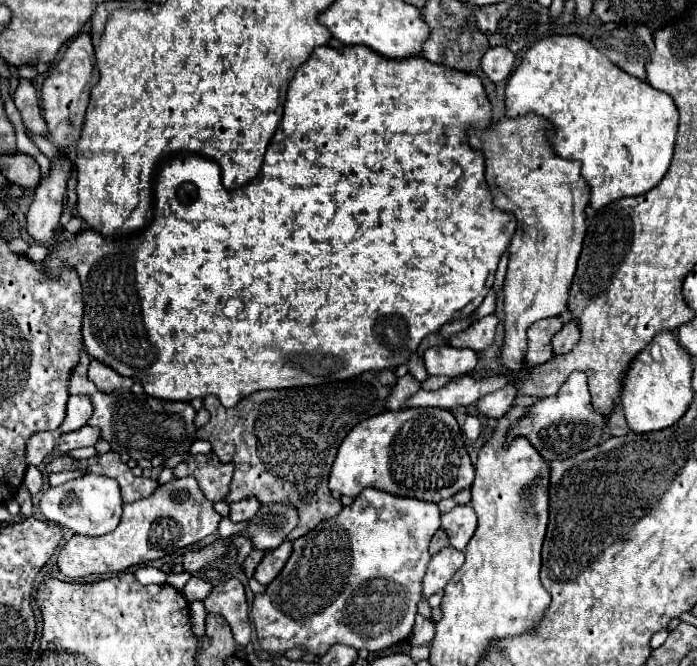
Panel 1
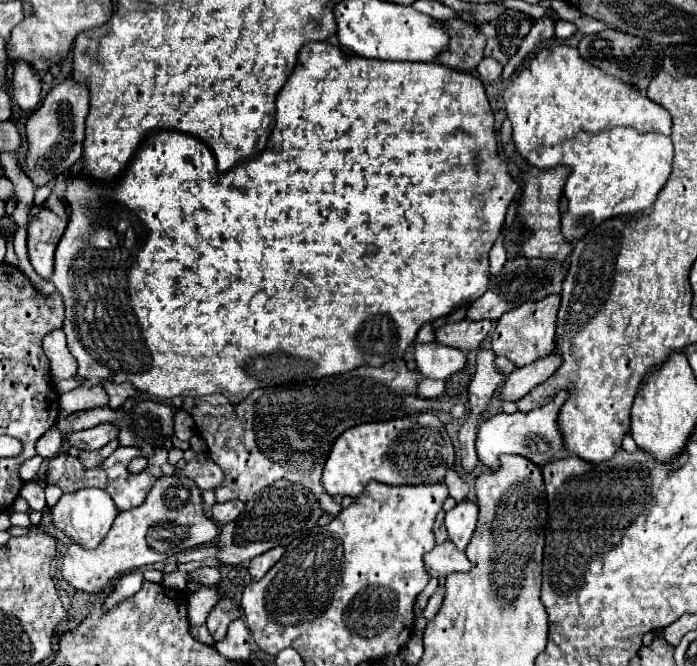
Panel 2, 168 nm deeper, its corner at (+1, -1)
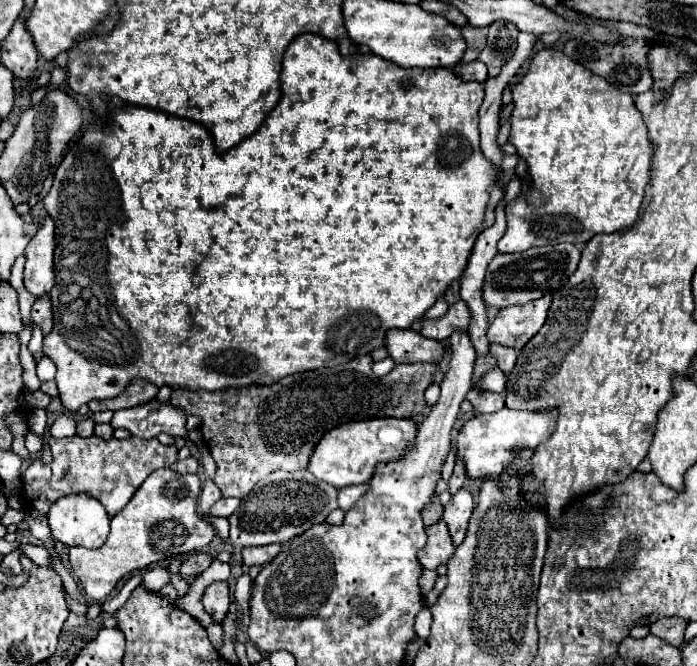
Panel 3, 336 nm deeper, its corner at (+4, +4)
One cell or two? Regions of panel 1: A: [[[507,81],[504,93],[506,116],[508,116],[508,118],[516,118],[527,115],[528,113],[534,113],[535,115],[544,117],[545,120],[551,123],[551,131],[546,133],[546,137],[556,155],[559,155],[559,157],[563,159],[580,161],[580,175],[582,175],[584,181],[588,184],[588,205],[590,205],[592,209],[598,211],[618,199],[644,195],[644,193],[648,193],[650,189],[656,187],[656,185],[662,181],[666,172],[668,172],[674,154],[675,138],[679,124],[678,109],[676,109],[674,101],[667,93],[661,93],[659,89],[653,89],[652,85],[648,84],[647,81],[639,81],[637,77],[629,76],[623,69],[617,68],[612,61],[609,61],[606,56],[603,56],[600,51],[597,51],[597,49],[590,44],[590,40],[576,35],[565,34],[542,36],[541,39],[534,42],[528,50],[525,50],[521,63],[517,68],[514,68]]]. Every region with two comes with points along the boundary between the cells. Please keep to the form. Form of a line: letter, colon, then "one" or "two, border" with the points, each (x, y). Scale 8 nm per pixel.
A: one

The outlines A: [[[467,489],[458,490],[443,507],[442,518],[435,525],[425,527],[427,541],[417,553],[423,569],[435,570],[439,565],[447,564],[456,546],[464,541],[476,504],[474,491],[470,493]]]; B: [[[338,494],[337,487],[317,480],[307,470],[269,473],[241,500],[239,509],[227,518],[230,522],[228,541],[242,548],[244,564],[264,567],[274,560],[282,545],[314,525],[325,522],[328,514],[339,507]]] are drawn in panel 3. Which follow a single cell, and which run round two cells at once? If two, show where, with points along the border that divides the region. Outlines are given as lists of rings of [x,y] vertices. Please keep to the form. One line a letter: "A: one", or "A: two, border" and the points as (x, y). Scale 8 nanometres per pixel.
A: two, border (443, 517), (449, 537), (455, 546)
B: two, border (281, 545), (279, 543), (271, 543), (242, 548)

